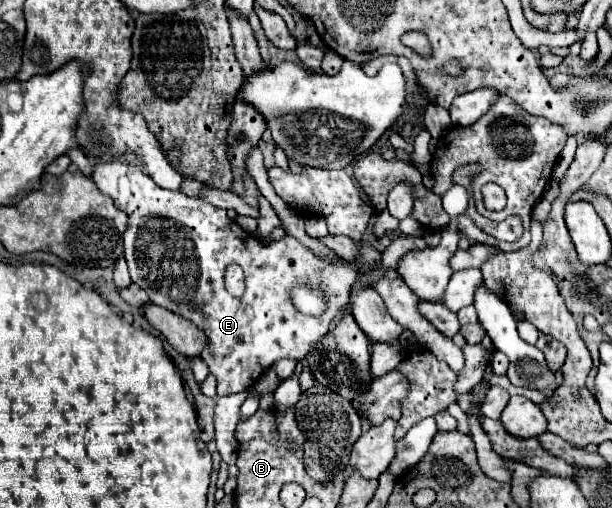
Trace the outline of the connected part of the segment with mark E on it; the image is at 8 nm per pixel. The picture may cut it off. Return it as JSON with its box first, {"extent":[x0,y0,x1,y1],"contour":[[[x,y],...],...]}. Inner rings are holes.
{"extent":[93,152,359,396],"contour":[[[127,152],[107,164],[93,160],[93,182],[103,194],[111,196],[113,204],[129,218],[123,242],[131,280],[149,294],[153,304],[165,306],[167,310],[191,320],[199,330],[205,332],[207,346],[203,348],[201,358],[207,362],[209,372],[217,378],[217,396],[229,396],[251,388],[257,378],[281,358],[303,360],[305,354],[321,340],[321,336],[325,336],[335,314],[349,304],[351,286],[359,276],[357,270],[345,260],[331,262],[321,258],[293,236],[285,236],[279,242],[263,246],[253,234],[241,230],[235,220],[229,220],[223,208],[217,208],[201,198],[189,198],[181,192],[159,188],[149,176],[141,172],[141,166],[135,164],[135,158],[137,156]],[[229,264],[239,264],[245,272],[247,290],[243,298],[231,296],[225,288],[223,274]],[[293,284],[321,288],[327,296],[325,312],[321,316],[305,316],[297,312],[291,302]]]}

